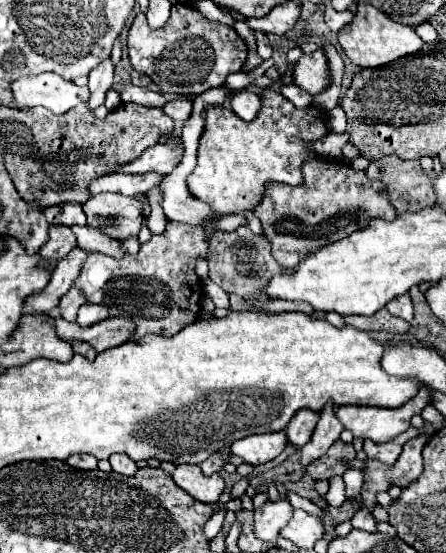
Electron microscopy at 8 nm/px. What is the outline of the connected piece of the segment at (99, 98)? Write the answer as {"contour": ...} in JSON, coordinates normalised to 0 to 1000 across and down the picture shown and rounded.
{"contour":[[[240,107],[226,118],[217,118],[213,125],[204,125],[204,132],[200,132],[200,165],[204,165],[204,175],[200,175],[195,190],[200,190],[204,204],[213,204],[213,197],[235,186],[235,168],[240,168],[240,161],[249,154],[253,154],[253,118]]]}

